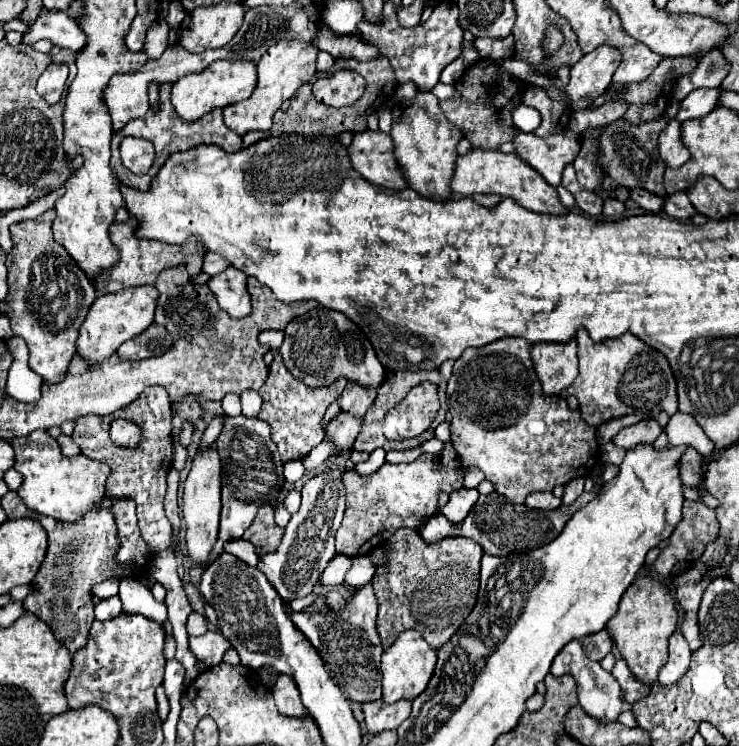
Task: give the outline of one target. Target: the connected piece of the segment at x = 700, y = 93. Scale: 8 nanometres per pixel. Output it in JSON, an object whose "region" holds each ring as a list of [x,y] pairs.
{"region":[[[721,88],[693,90],[687,98],[681,100],[681,110],[677,114],[677,120],[685,122],[685,120],[707,116],[707,112],[711,112],[719,106],[719,96],[721,96]]]}

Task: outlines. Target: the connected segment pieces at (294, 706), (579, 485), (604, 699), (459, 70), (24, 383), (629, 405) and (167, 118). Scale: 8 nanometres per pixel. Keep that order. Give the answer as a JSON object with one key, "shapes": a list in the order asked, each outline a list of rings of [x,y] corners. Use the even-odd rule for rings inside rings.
{"shapes":[[[[287,674],[279,676],[279,688],[273,688],[273,696],[275,696],[275,704],[281,714],[295,716],[295,718],[307,716],[305,706],[301,704],[301,698],[297,692],[297,684],[293,682],[291,676]]],[[[575,478],[565,486],[565,494],[563,494],[563,504],[573,504],[581,494],[583,494],[583,484],[585,478]]],[[[573,640],[573,644],[567,644],[553,660],[550,667],[550,673],[555,677],[563,676],[564,674],[571,674],[577,680],[577,692],[579,692],[579,704],[581,708],[591,714],[593,718],[601,720],[601,722],[609,722],[609,720],[617,720],[621,710],[631,710],[632,704],[627,704],[619,698],[621,688],[619,682],[613,678],[613,674],[605,672],[601,668],[599,662],[593,662],[585,656],[581,644],[577,640]]],[[[457,58],[455,62],[451,62],[451,64],[441,72],[441,82],[443,82],[443,84],[453,84],[463,72],[465,72],[463,58]]],[[[13,336],[9,342],[9,352],[13,354],[13,366],[9,370],[7,392],[21,402],[35,402],[41,396],[43,380],[27,366],[27,344],[25,340]]],[[[585,328],[577,332],[579,342],[579,376],[565,390],[567,396],[579,400],[581,418],[597,428],[611,418],[625,414],[647,414],[653,418],[665,410],[669,416],[677,412],[677,382],[669,362],[655,348],[645,346],[643,340],[625,332],[619,338],[593,342]]],[[[163,84],[159,94],[161,94],[161,100],[163,100],[163,106],[161,106],[159,112],[149,110],[149,112],[145,114],[145,118],[143,118],[145,126],[139,126],[139,120],[131,120],[131,122],[127,122],[127,126],[125,126],[123,130],[115,132],[115,134],[113,134],[113,140],[111,140],[111,170],[115,172],[115,176],[117,176],[125,186],[135,188],[135,190],[141,190],[141,192],[147,192],[147,190],[151,188],[151,184],[147,184],[147,174],[149,174],[149,178],[155,178],[157,172],[161,170],[161,166],[165,164],[165,160],[167,160],[171,154],[175,154],[175,152],[185,152],[185,150],[191,150],[191,148],[201,146],[201,144],[215,144],[215,146],[223,148],[225,152],[237,152],[237,150],[241,150],[241,136],[235,134],[235,132],[231,132],[231,130],[225,126],[225,122],[223,122],[223,110],[221,110],[221,108],[215,108],[213,112],[205,114],[201,120],[185,122],[185,120],[181,120],[181,118],[173,112],[173,106],[171,106],[171,102],[169,102],[171,84]],[[127,136],[145,138],[145,140],[149,140],[149,142],[153,144],[153,148],[155,148],[155,154],[157,154],[157,156],[155,156],[155,162],[153,162],[151,170],[149,170],[145,176],[135,176],[135,174],[131,174],[131,172],[121,164],[119,146],[121,146],[121,140],[127,138]]]]}

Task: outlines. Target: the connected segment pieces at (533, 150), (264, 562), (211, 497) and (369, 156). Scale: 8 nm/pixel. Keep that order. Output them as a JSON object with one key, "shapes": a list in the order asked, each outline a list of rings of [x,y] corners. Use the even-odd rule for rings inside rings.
{"shapes":[[[[573,130],[547,138],[519,132],[513,144],[517,146],[519,158],[527,160],[551,186],[557,188],[561,184],[561,172],[567,164],[573,164],[581,150],[581,136]]],[[[337,464],[327,466],[327,470],[317,472],[309,478],[301,490],[303,502],[299,512],[295,512],[285,528],[279,548],[271,554],[259,558],[257,568],[265,572],[269,584],[277,590],[281,600],[289,604],[295,598],[307,596],[315,582],[319,580],[325,566],[335,558],[335,532],[345,514],[345,484],[343,470]]],[[[207,446],[199,450],[197,456],[193,458],[193,466],[185,480],[185,490],[183,490],[183,516],[187,524],[187,534],[185,534],[187,554],[199,566],[207,564],[209,552],[213,550],[213,544],[217,540],[219,512],[221,512],[221,456],[217,454],[215,446]]],[[[357,132],[349,146],[353,168],[375,186],[391,190],[407,188],[407,180],[393,156],[393,140],[385,132]]]]}

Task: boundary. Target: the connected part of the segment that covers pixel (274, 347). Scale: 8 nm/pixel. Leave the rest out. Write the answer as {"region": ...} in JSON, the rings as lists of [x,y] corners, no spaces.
{"region":[[[265,330],[259,334],[259,342],[263,346],[267,346],[271,352],[277,352],[281,342],[283,342],[283,332],[277,332],[277,330]]]}

